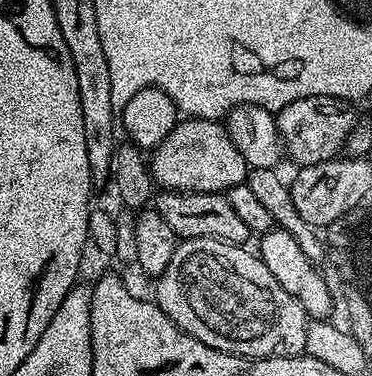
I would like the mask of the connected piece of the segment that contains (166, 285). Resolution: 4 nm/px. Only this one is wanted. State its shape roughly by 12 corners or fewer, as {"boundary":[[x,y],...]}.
{"boundary":[[180,239],[154,303],[248,358],[301,356],[307,311],[246,247]]}

